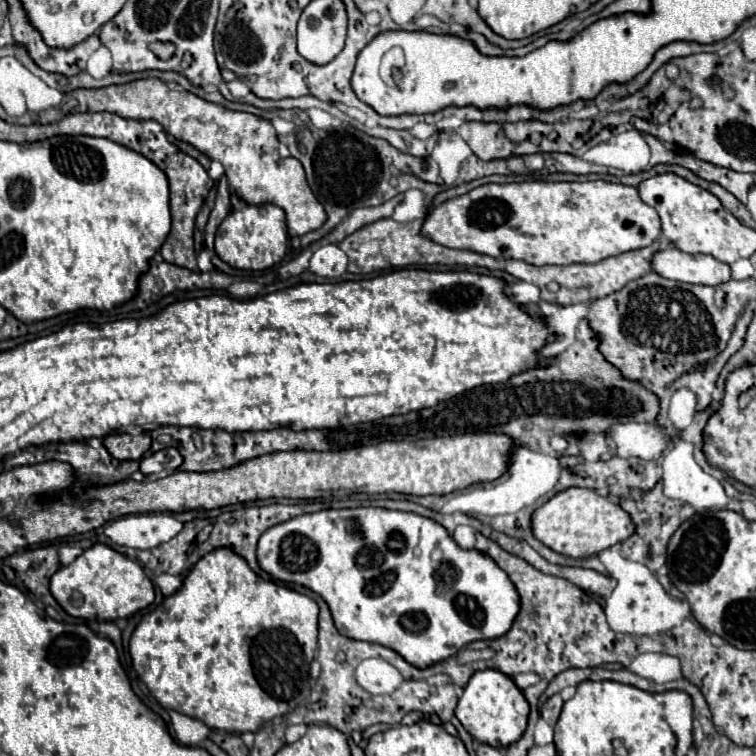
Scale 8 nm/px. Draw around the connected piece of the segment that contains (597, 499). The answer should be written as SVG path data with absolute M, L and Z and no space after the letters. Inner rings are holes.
M571 487L557 493L533 513L531 521L533 533L543 545L573 559L587 559L599 555L603 549L623 543L623 539L629 539L635 531L631 517L619 505L615 505L607 497L597 495L593 489L579 487Z

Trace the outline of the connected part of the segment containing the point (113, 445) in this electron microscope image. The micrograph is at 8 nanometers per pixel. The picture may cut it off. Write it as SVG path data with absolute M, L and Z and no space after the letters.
M113 433L103 439L103 445L115 459L141 459L151 447L151 437L147 433Z

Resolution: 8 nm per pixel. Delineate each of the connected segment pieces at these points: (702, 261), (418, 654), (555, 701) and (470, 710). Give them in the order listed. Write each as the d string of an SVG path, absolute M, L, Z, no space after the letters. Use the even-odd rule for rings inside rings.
M675 247L655 253L653 271L665 279L695 285L721 285L731 279L731 267L727 263L711 255L689 255Z
M357 507L299 515L261 535L257 561L275 579L309 587L321 595L341 635L389 647L415 667L443 661L471 641L505 635L519 613L515 585L489 555L477 549L461 549L443 525L415 513Z
M553 695L551 699L547 699L547 703L541 707L541 717L543 717L543 721L549 723L549 725L555 725L557 719L559 719L561 707L563 707L563 701L561 701L559 695Z
M495 669L475 671L455 709L455 717L461 721L461 725L473 739L499 749L509 747L511 743L521 739L527 727L527 715L529 703L525 701L521 689L513 683L509 675Z

